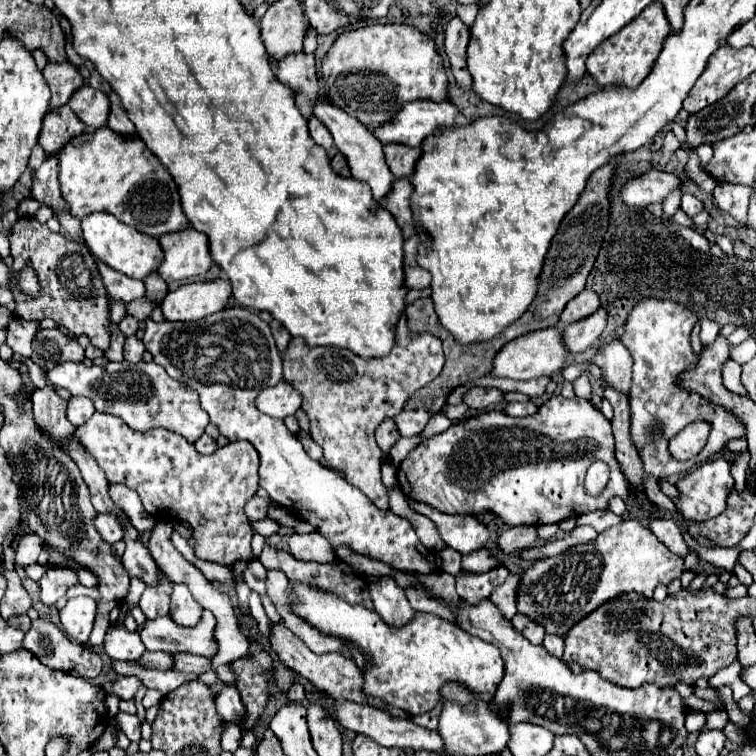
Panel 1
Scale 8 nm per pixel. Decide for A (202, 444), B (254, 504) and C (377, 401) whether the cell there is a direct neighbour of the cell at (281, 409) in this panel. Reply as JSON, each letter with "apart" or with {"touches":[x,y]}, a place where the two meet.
{"A":"apart","B":"apart","C":{"touches":[296,389]}}

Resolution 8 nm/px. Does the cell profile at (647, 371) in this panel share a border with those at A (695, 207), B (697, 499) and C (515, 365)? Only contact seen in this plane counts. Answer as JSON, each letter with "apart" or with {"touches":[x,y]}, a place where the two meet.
{"A":"apart","B":{"touches":[696,466]},"C":"apart"}

